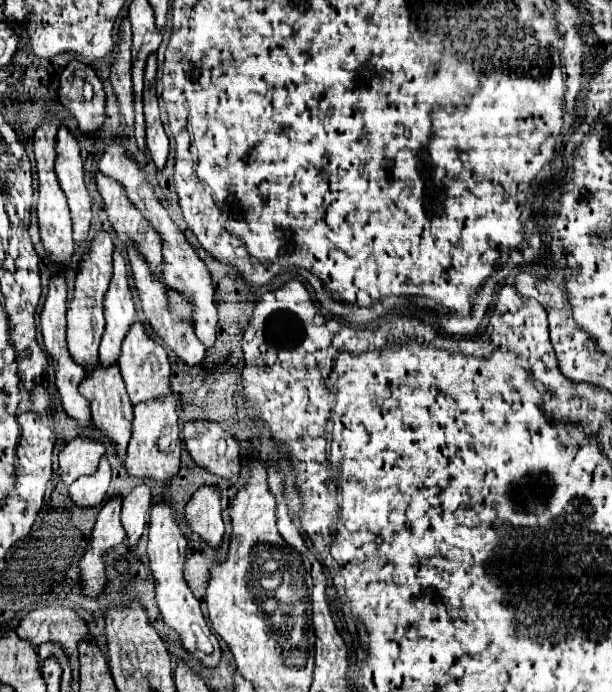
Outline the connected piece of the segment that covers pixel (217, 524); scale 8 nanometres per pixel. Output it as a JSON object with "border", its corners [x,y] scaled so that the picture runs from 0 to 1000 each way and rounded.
{"border":[[[350,704],[324,707],[304,730],[301,753],[314,773],[320,773],[333,788],[356,793],[366,776],[359,710]]]}

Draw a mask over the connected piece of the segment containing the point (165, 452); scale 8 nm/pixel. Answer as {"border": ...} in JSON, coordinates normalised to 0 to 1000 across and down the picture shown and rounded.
{"border":[[[284,571],[229,582],[219,588],[219,620],[216,620],[216,634],[209,640],[209,660],[206,660],[203,675],[206,675],[209,686],[252,692],[258,698],[258,704],[268,707],[291,686],[294,643],[297,640],[294,640]]]}

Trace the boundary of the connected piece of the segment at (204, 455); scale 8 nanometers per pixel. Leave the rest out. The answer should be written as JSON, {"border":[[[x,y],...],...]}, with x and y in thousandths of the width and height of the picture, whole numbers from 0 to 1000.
{"border":[[[314,608],[301,614],[301,640],[314,666],[363,692],[389,692],[392,643],[359,614]]]}

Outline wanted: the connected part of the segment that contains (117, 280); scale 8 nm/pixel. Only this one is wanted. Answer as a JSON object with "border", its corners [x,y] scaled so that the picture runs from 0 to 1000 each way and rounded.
{"border":[[[186,363],[186,397],[170,429],[170,458],[173,478],[163,496],[163,525],[173,533],[193,527],[203,484],[209,484],[209,473],[222,464],[222,444],[209,415],[209,383],[193,363]]]}

